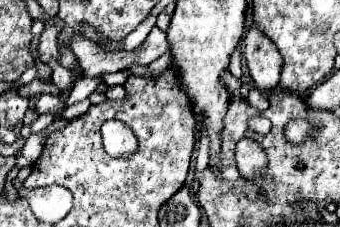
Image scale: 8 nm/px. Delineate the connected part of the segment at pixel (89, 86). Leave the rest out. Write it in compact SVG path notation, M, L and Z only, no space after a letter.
M79 77L75 83L70 97L66 100L66 106L74 104L76 101L83 101L87 99L93 92L95 92L97 86L102 82L100 77Z

